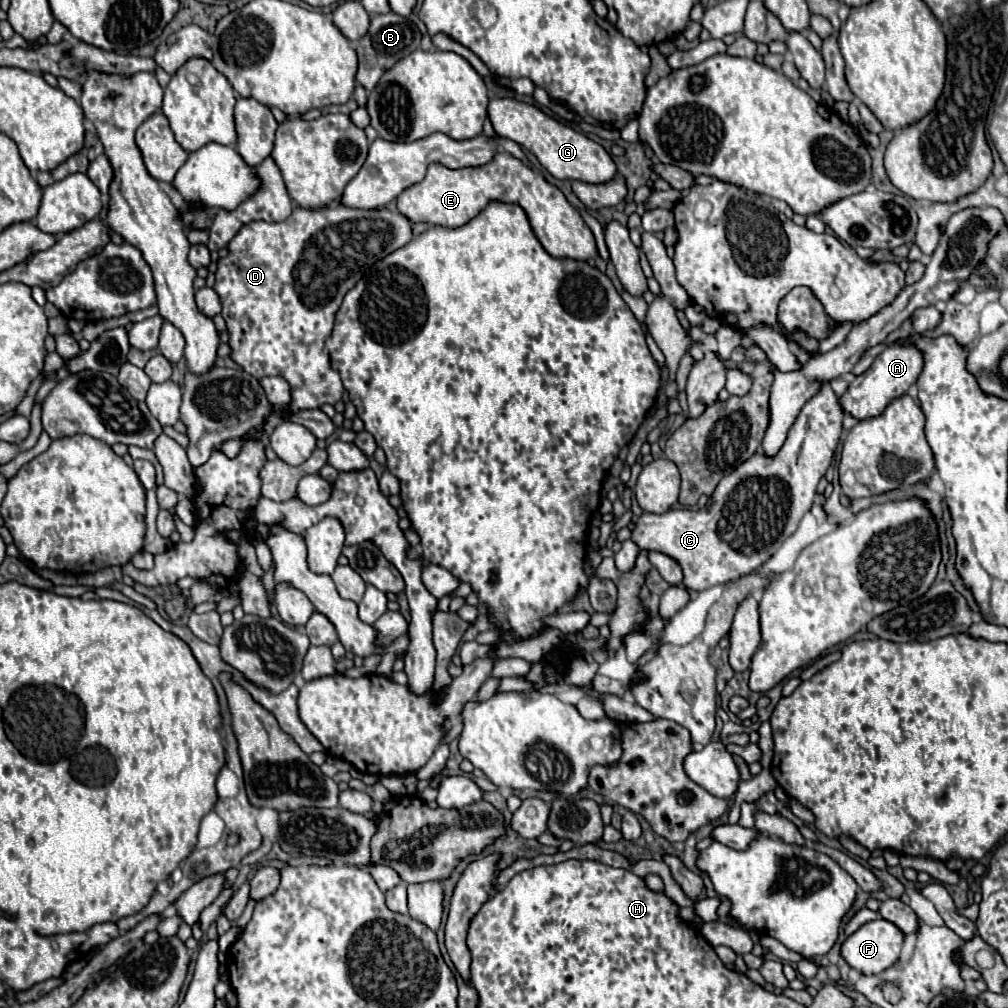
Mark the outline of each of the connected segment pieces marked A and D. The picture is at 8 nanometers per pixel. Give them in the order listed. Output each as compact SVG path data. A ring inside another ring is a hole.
M908 342L890 344L882 354L874 358L872 366L864 374L852 380L850 388L842 396L844 412L852 414L858 420L878 416L894 398L900 398L908 392L908 388L918 380L922 368L924 368L924 358L922 358L922 352L914 344L908 344Z
M338 204L320 210L296 208L284 222L250 222L242 226L228 244L228 256L218 262L214 284L230 336L230 358L252 376L284 376L292 390L288 406L292 414L320 408L322 404L336 404L342 400L344 386L338 372L330 368L330 356L326 356L324 344L334 326L342 296L362 278L366 264L378 262L410 240L412 222L404 214L390 212L388 208L356 210ZM276 282L282 282L278 294Z

